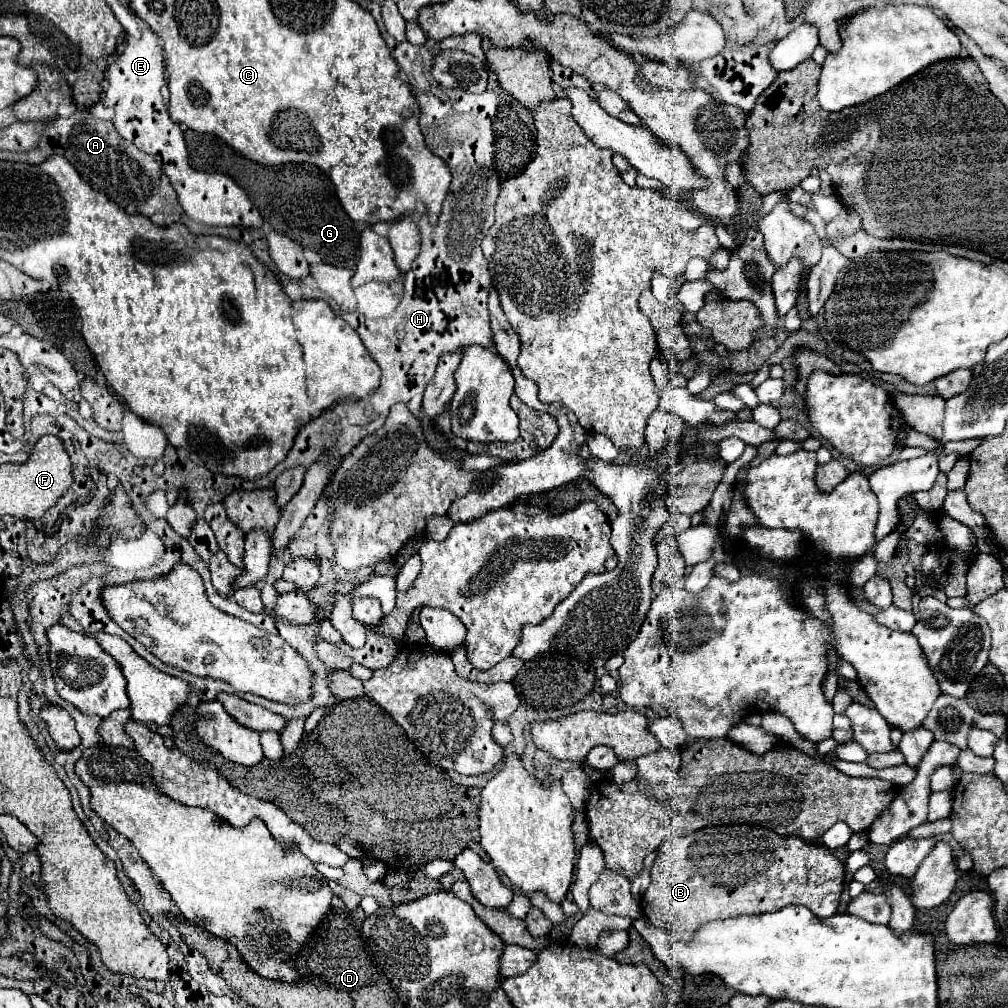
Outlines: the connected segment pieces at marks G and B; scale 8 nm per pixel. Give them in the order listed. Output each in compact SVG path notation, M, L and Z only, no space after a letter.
M186 130L186 146L188 146L188 154L190 154L190 164L198 170L206 170L206 172L224 172L228 176L232 176L236 180L238 186L242 186L244 190L250 190L248 196L250 200L256 204L256 208L262 214L264 220L270 222L270 226L276 232L286 234L288 238L292 238L294 242L298 242L302 248L310 248L314 250L324 262L336 264L336 266L344 266L344 268L354 268L360 256L360 242L358 242L358 224L356 224L356 232L354 232L354 222L350 220L350 216L344 212L344 208L340 208L340 200L336 196L334 184L330 182L330 178L316 166L310 164L282 164L282 166L260 166L248 158L244 158L242 154L238 154L236 150L232 150L226 142L222 142L220 138L212 136L212 134L200 134L194 130Z
M750 824L730 826L706 826L688 836L680 836L664 842L658 848L658 856L650 870L650 886L644 892L640 906L644 916L660 930L668 930L682 942L690 942L698 930L712 920L734 918L740 914L776 912L784 906L806 906L820 918L836 914L844 866L834 852L822 844L806 842L800 836L780 836L770 828Z

